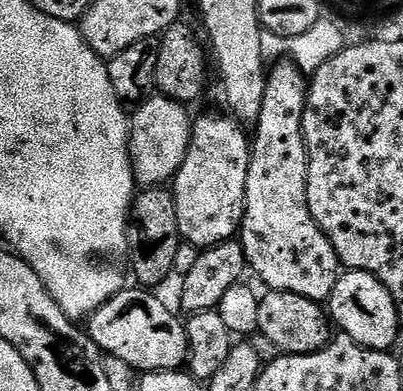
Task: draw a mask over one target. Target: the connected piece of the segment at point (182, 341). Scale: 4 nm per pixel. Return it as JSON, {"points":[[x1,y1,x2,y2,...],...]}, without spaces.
{"points":[[126,288,117,293,107,304,103,304,87,319,87,333,98,351,113,355,126,361,137,372,151,370,179,370,188,363,189,341,185,331,185,322,177,319,159,299,156,293,145,288]]}

